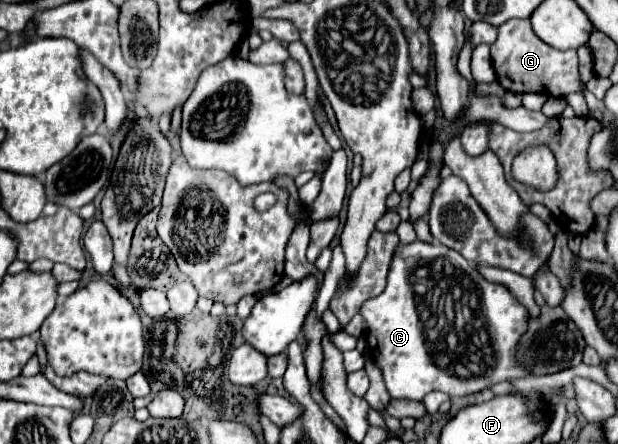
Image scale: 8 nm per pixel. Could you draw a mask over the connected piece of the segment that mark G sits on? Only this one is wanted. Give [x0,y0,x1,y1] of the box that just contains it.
[492,19,578,97]

